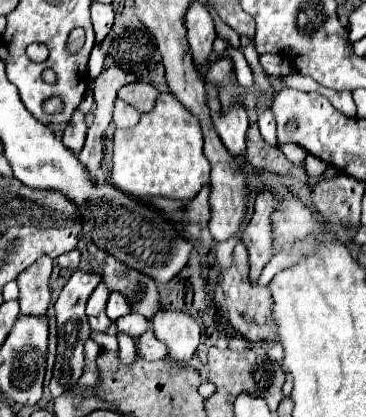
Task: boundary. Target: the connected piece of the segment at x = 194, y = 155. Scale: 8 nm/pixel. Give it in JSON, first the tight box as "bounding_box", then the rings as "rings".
{"bounding_box":[112,95,210,201],"rings":[[[164,95],[156,101],[156,107],[142,115],[140,123],[130,129],[116,129],[114,133],[114,157],[112,157],[112,185],[118,187],[122,193],[136,197],[136,199],[148,199],[154,195],[168,197],[168,199],[180,199],[190,201],[198,195],[198,191],[208,183],[210,179],[210,163],[202,153],[202,131],[200,121],[186,111],[186,107],[174,97]]]}

